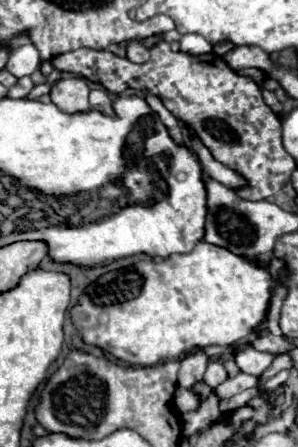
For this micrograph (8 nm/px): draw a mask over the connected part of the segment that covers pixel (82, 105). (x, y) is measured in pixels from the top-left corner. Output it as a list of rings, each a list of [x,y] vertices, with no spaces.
[[[64,78],[52,90],[52,102],[64,112],[86,112],[90,110],[88,104],[88,84],[82,78]]]

